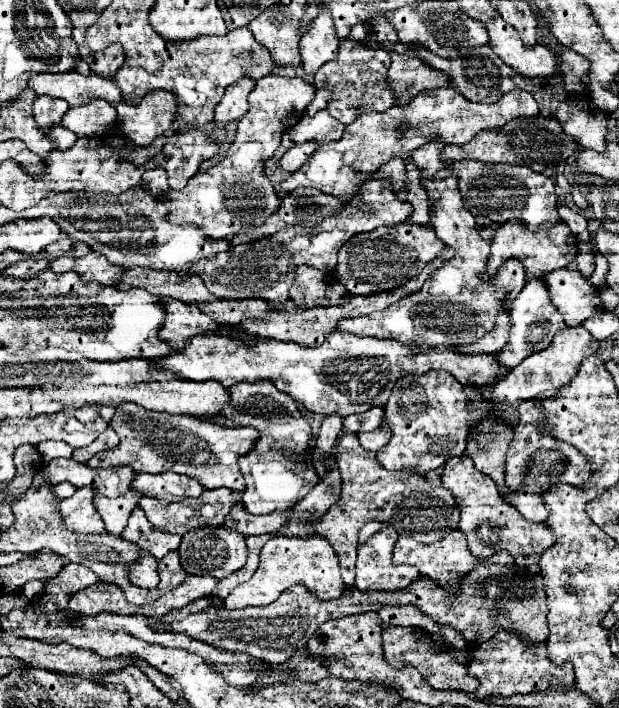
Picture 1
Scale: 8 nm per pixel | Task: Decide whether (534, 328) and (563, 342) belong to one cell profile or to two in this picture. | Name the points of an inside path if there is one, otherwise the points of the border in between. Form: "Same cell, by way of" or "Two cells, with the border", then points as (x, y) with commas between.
Two cells, with the border (509, 371), (513, 371), (531, 354), (547, 349), (547, 346), (550, 346), (550, 343), (553, 341), (554, 335), (559, 330), (567, 328)

